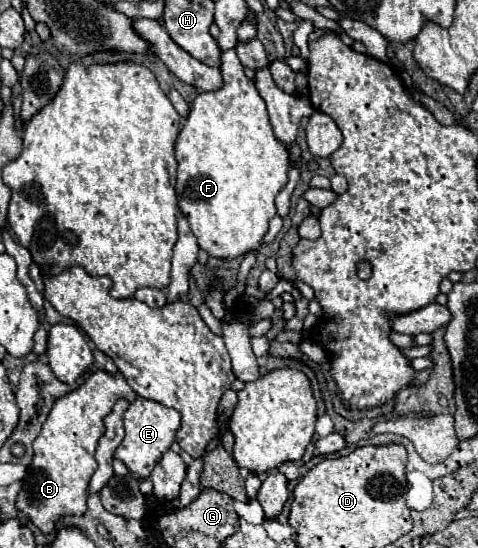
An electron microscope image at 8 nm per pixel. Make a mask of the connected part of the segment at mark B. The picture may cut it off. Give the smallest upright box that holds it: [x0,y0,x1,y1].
[17,370,137,532]

